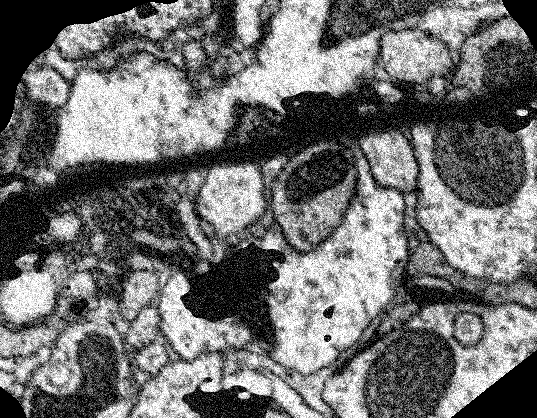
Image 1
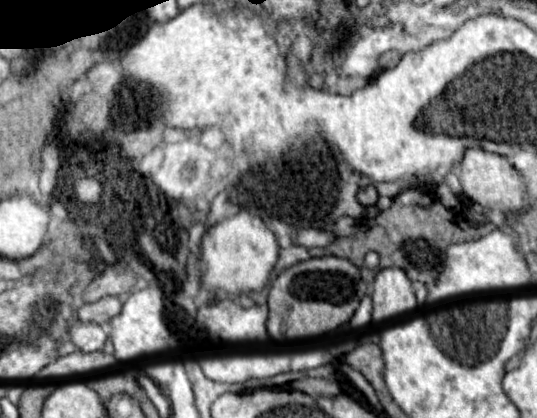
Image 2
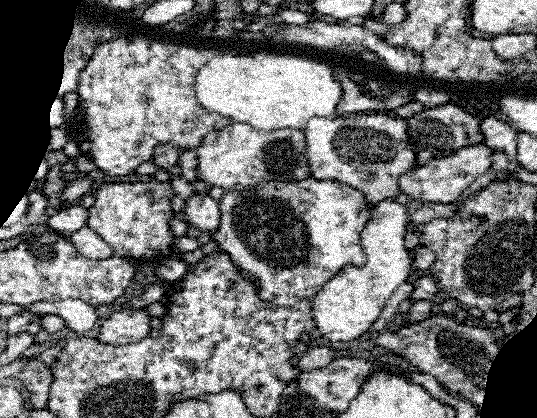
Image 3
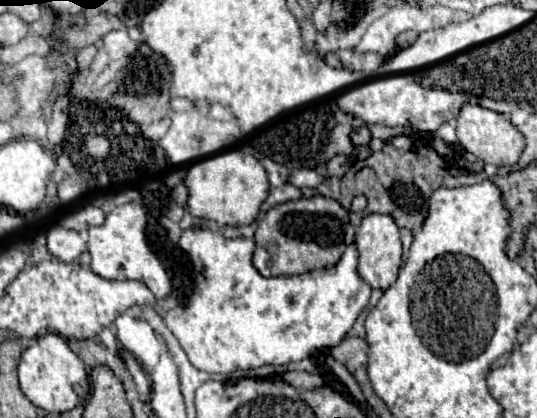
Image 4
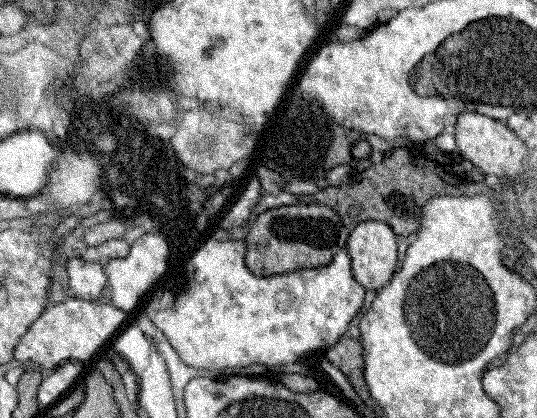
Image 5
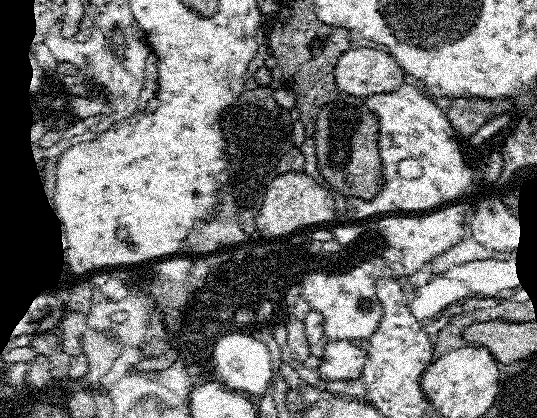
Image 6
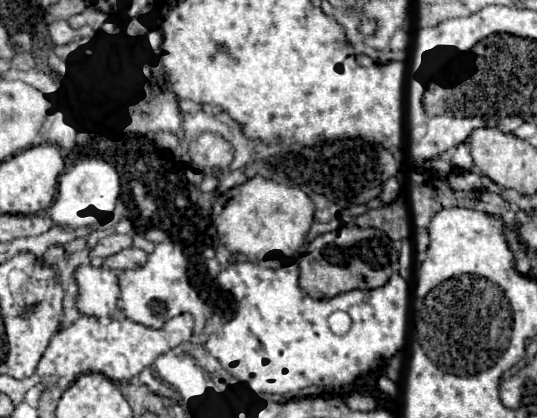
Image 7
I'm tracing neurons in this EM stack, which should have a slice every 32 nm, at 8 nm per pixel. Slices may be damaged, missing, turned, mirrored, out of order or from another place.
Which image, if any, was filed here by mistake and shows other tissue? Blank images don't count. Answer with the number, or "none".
3

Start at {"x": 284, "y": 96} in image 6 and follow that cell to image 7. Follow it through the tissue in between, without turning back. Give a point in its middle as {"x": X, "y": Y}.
{"x": 391, "y": 191}

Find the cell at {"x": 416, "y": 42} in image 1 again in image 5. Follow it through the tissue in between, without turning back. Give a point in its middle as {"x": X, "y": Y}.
{"x": 488, "y": 144}

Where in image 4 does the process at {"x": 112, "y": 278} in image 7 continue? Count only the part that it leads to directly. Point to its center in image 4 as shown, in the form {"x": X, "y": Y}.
{"x": 65, "y": 245}

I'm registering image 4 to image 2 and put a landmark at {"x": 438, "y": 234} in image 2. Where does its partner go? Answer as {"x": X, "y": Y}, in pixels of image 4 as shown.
{"x": 428, "y": 179}

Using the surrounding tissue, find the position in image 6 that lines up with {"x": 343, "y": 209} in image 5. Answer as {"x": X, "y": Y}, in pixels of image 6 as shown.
{"x": 321, "y": 98}

